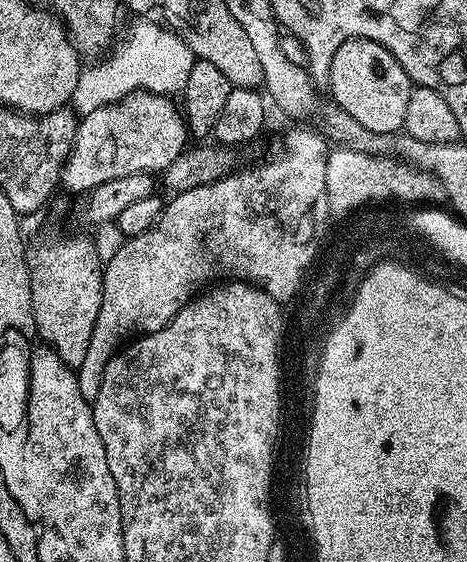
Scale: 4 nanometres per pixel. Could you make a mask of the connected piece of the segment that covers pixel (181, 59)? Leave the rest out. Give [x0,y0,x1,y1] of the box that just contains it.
[73,18,197,114]

